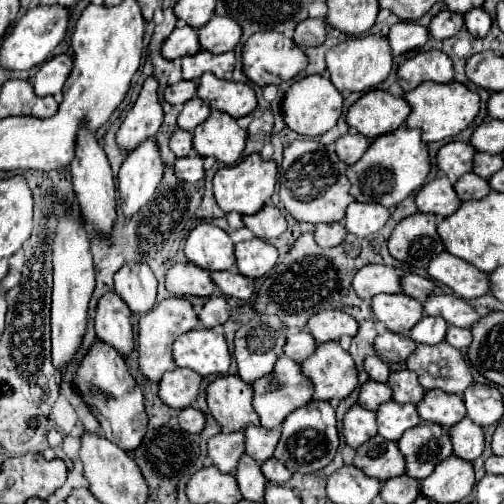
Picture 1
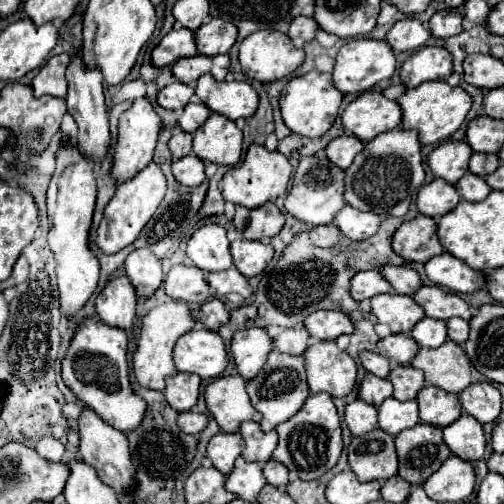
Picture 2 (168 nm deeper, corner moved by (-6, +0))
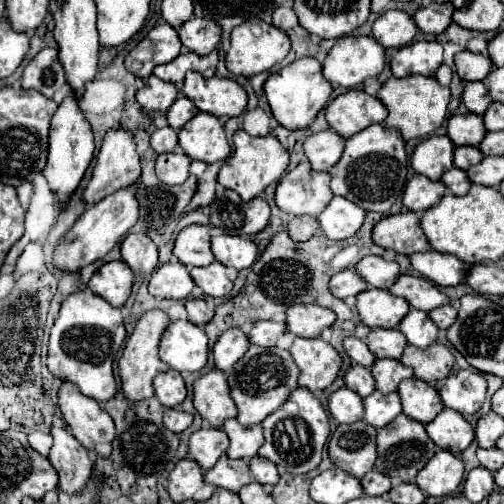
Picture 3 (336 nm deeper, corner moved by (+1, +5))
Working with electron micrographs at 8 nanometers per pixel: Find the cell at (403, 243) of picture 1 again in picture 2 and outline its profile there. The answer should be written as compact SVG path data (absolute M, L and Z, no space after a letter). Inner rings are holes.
M422 214L404 222L392 236L392 250L410 262L428 262L432 256L438 256L440 252L444 252L444 248L436 236L436 222L428 216L422 216Z

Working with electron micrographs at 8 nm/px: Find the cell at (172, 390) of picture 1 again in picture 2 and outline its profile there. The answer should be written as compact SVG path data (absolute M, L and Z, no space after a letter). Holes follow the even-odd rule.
M178 372L176 376L166 378L164 396L166 396L166 402L176 412L190 410L198 400L198 392L200 392L200 378L196 374Z

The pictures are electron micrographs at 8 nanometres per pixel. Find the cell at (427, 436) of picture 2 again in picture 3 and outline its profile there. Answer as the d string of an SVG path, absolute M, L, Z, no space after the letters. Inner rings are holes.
M401 415L397 419L393 419L389 425L385 425L383 429L379 429L377 433L377 463L375 469L389 475L391 479L403 481L403 483L413 483L417 473L427 465L427 461L435 455L437 447L433 445L431 437L425 433L425 427L421 423L417 423L415 419Z

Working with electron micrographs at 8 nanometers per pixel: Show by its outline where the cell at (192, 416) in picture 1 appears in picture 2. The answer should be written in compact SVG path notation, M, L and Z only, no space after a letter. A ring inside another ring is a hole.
M182 412L178 414L178 428L186 434L200 434L204 428L206 428L206 416L200 414L200 412Z

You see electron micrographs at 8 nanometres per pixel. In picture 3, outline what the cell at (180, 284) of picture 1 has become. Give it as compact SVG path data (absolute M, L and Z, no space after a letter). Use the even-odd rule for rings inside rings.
M165 263L149 279L149 293L161 299L187 299L195 283L183 263Z

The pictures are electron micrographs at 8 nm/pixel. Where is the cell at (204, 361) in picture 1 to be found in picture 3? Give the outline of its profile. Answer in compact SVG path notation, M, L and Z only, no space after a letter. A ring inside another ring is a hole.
M171 321L159 345L159 357L173 371L201 371L207 363L207 333L191 321Z

